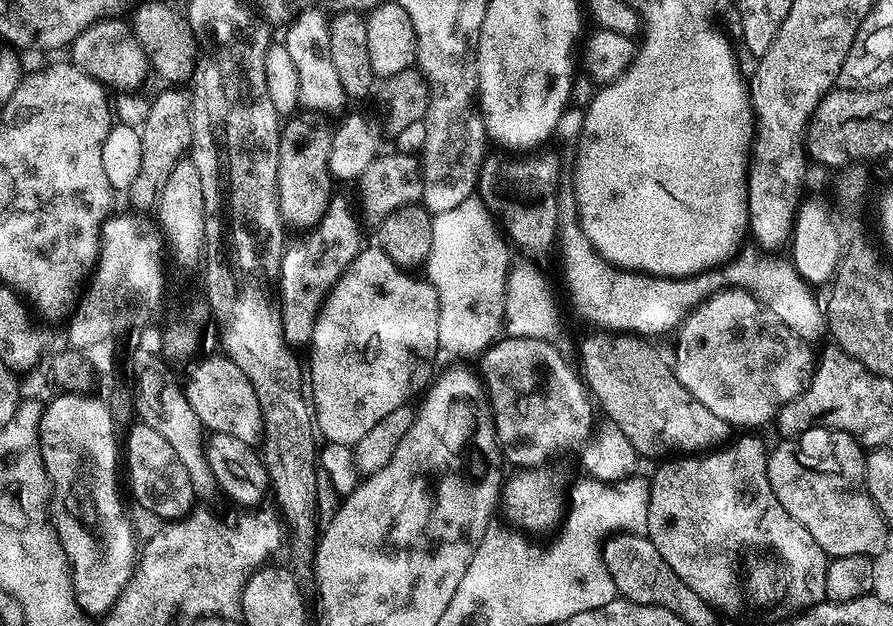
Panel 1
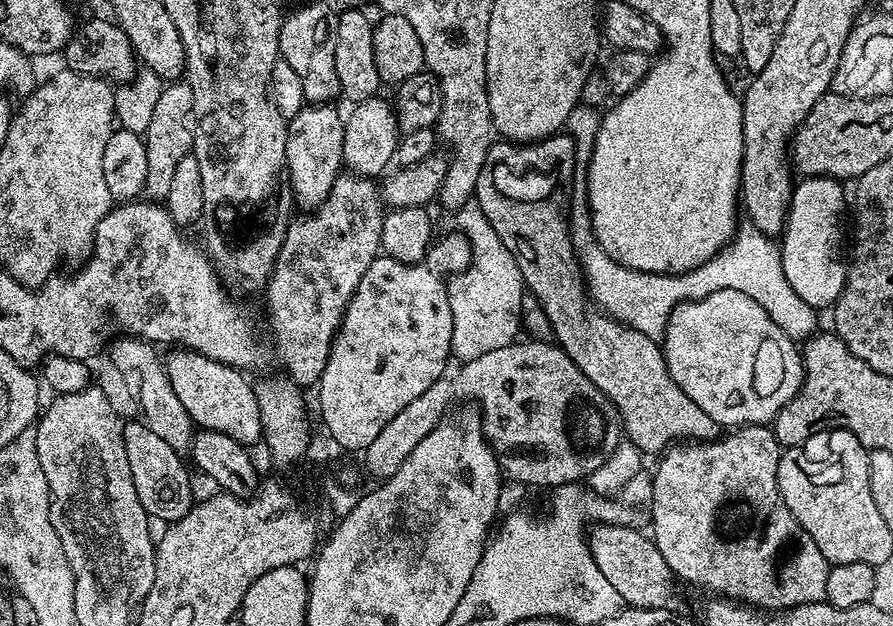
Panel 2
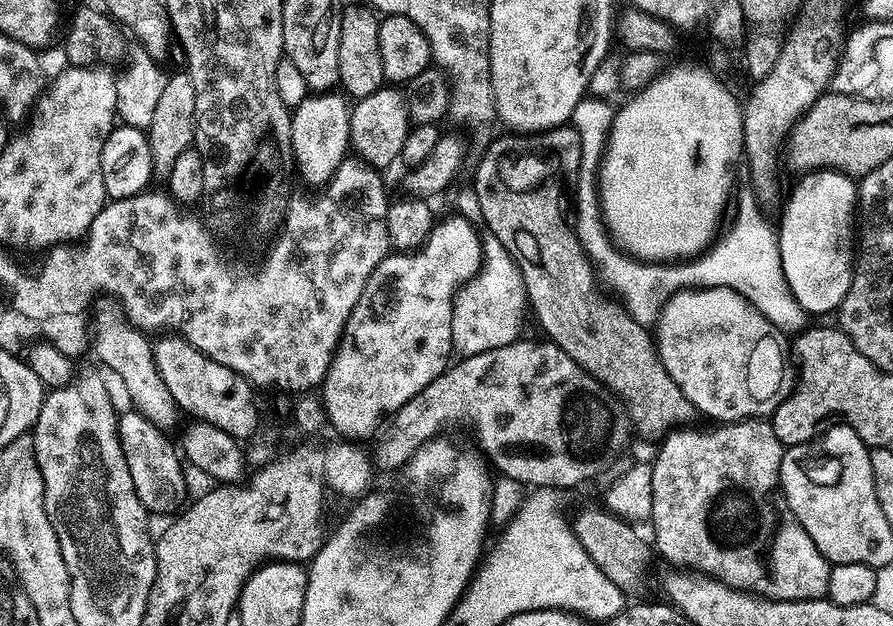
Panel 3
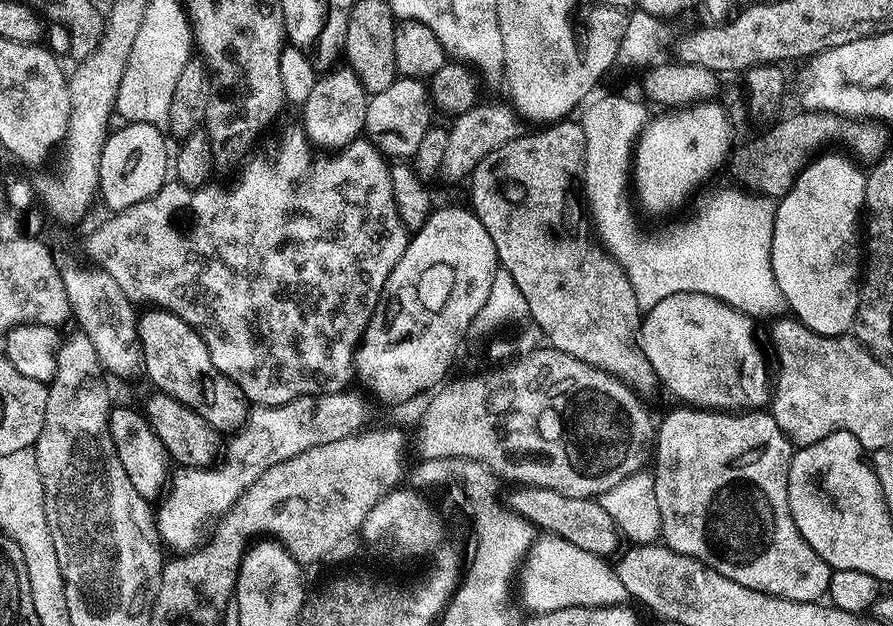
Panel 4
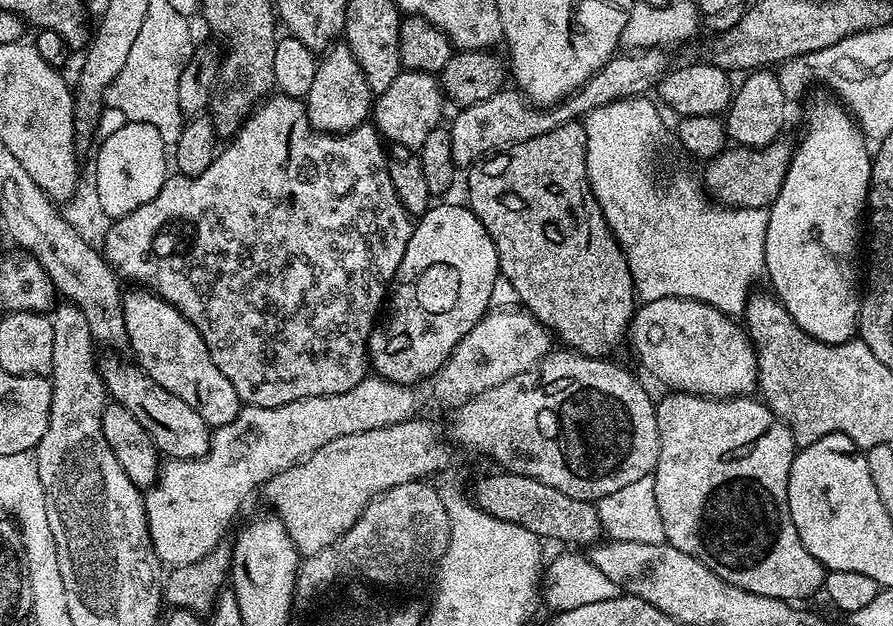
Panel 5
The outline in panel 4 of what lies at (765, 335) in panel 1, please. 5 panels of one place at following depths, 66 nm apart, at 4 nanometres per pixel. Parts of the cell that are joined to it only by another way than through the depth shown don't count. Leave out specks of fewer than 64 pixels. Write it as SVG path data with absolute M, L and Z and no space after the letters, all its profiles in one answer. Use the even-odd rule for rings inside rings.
M672 292L658 306L647 309L640 322L640 345L654 366L654 374L661 385L664 384L677 396L677 401L693 408L718 412L739 412L760 410L770 400L770 372L764 361L764 352L756 341L752 329L753 317L739 312L717 296L707 296L701 292Z

